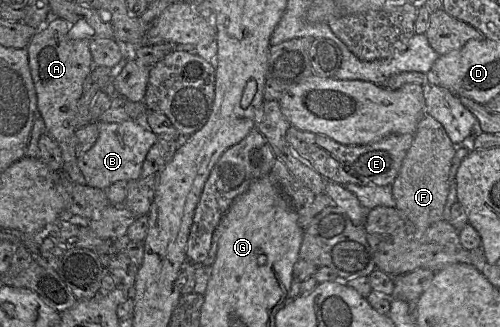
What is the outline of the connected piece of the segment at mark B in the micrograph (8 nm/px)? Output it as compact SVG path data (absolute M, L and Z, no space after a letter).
M133 120L121 123L99 122L98 129L99 136L95 144L77 157L77 165L85 178L85 185L107 189L117 182L138 180L146 155L157 142L158 136L145 125Z

